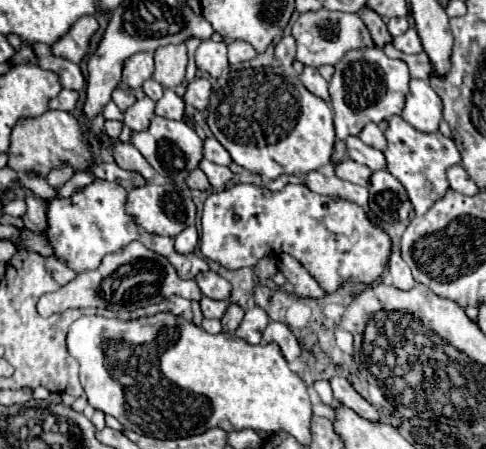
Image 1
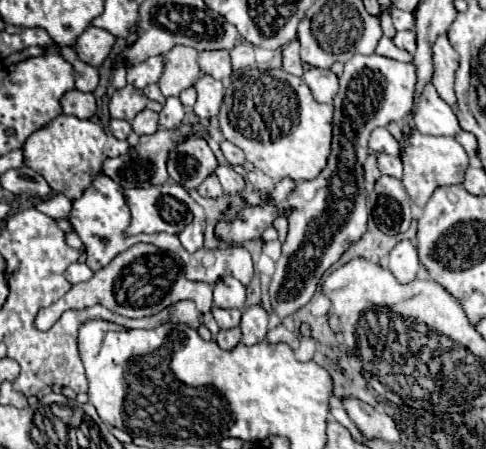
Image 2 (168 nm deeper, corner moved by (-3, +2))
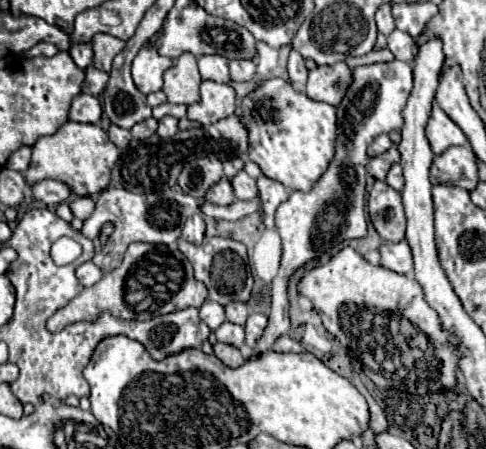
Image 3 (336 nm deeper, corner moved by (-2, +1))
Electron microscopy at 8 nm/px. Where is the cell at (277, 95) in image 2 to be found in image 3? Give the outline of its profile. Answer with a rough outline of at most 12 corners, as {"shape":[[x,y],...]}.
{"shape":[[284,79],[240,97],[248,159],[308,191],[334,157],[336,109]]}

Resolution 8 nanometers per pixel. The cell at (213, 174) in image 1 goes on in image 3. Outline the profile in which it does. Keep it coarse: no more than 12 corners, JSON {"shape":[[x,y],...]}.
{"shape":[[238,171],[230,179],[236,199],[258,195],[256,181]]}

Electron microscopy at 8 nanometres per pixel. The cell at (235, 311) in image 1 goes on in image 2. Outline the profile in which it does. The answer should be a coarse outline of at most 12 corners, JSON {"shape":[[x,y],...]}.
{"shape":[[239,328],[221,330],[215,342],[233,350],[241,342]]}

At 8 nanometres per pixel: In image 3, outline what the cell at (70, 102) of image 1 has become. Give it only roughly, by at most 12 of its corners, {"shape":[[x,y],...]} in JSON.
{"shape":[[80,93],[70,107],[70,121],[98,123],[100,101]]}

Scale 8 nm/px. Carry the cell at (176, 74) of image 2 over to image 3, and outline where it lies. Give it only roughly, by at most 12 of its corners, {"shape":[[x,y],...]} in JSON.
{"shape":[[182,53],[164,75],[168,103],[196,103],[196,57]]}

